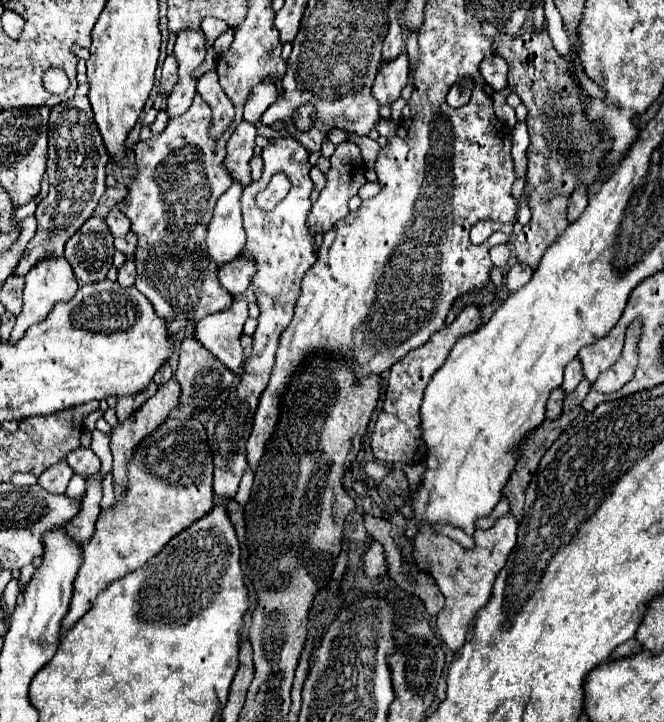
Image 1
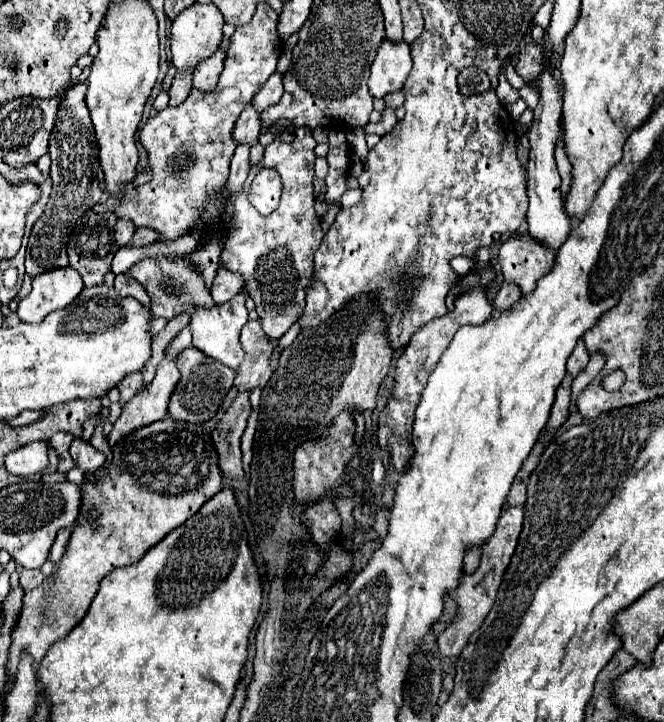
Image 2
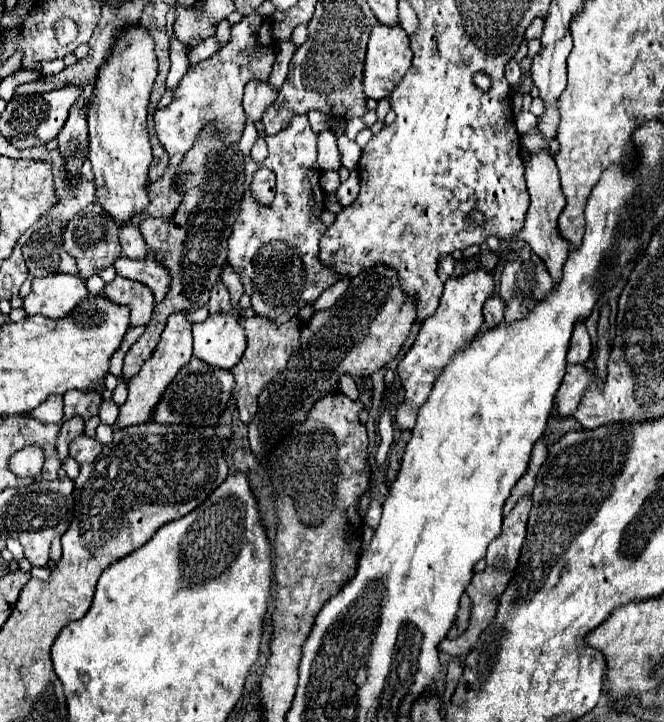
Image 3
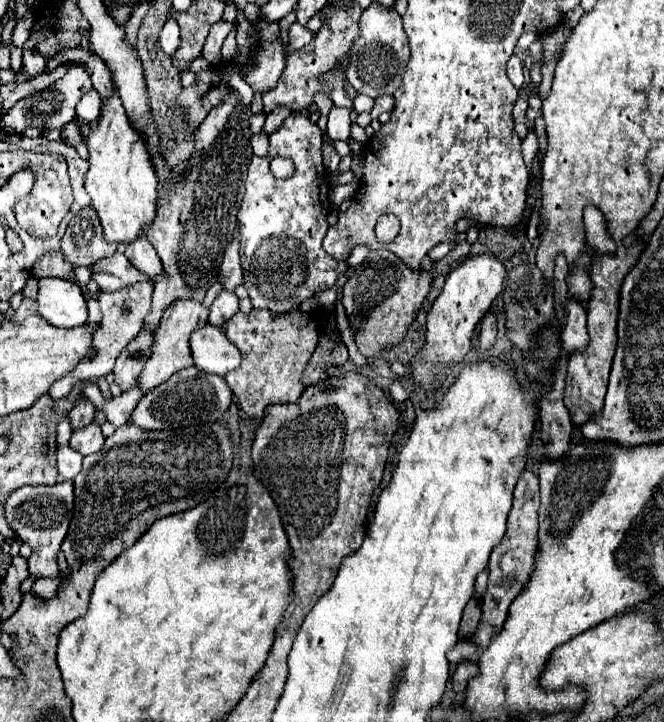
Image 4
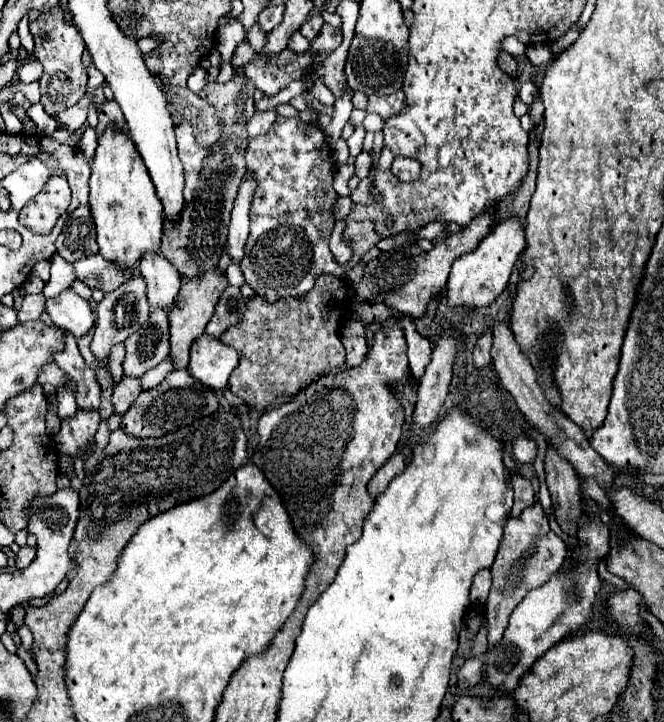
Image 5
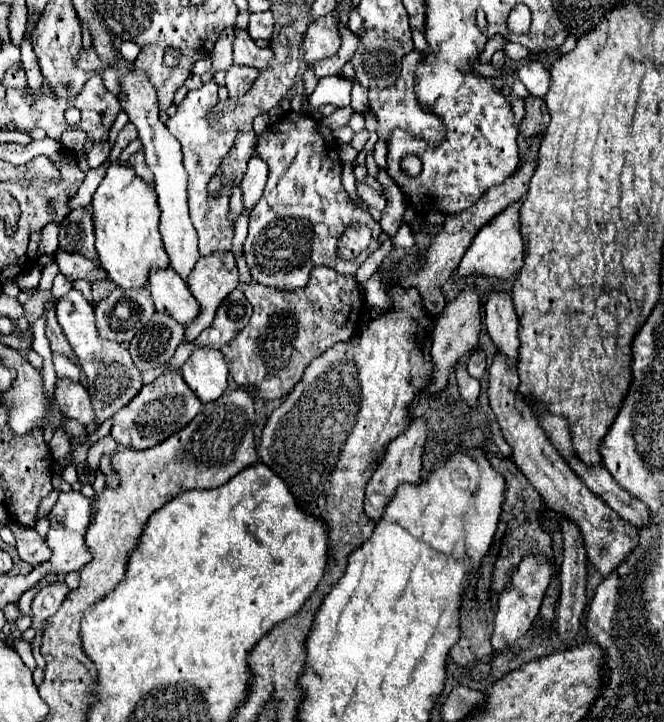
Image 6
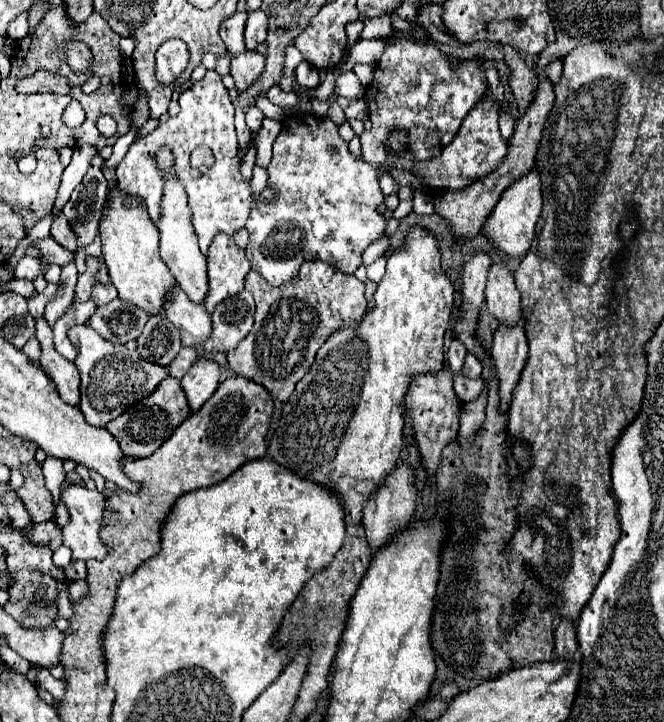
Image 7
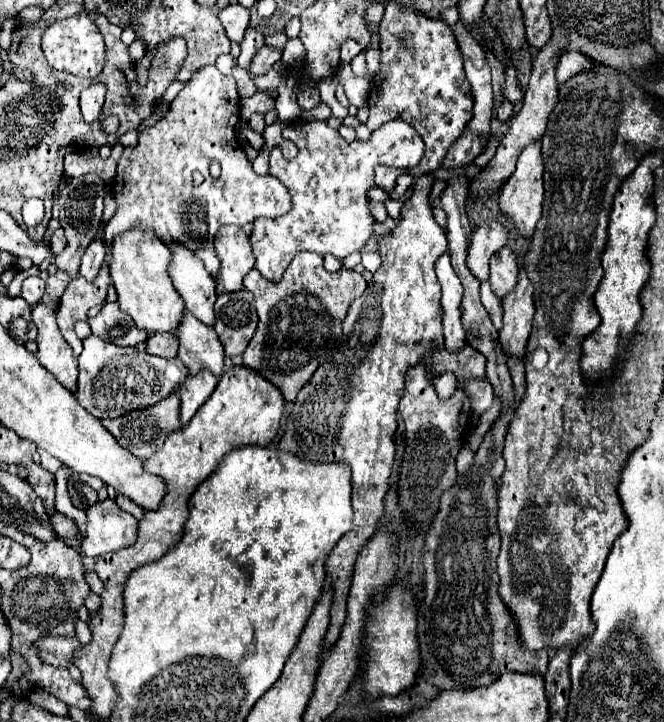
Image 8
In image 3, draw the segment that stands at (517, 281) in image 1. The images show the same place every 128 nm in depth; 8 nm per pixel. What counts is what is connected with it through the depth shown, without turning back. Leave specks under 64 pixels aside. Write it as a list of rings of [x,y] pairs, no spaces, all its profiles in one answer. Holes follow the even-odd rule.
[[[492,296],[484,304],[484,326],[486,328],[496,328],[504,318],[504,302],[500,296]]]

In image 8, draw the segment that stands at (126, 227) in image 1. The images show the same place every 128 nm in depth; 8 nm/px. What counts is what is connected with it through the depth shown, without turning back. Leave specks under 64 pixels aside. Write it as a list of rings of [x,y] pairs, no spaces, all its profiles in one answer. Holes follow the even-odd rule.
[[[188,310],[178,328],[178,358],[188,368],[190,376],[196,376],[202,370],[210,370],[214,376],[224,372],[224,346],[214,332],[206,324],[200,324]]]

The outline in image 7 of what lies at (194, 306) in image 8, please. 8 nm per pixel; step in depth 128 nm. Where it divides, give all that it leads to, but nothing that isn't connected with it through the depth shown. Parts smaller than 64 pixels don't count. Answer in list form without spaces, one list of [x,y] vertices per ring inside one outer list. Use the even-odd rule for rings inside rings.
[[[168,174],[168,184],[164,188],[164,200],[162,200],[162,218],[158,224],[160,230],[160,256],[164,264],[170,268],[172,276],[176,278],[178,286],[186,292],[186,296],[194,304],[204,304],[204,298],[208,294],[208,274],[206,274],[206,258],[200,252],[196,244],[196,234],[192,232],[192,222],[190,222],[190,210],[188,210],[188,200],[186,192],[176,180],[176,176]]]

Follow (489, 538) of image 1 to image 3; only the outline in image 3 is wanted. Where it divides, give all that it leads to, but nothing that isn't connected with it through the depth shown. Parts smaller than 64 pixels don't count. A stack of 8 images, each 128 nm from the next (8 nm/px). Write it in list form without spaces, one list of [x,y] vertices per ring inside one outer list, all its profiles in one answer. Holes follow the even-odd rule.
[[[522,496],[518,500],[518,504],[512,508],[512,512],[504,518],[504,524],[502,524],[502,534],[492,540],[492,544],[488,546],[488,554],[486,554],[486,570],[484,572],[478,572],[474,574],[466,594],[472,598],[472,616],[470,616],[470,624],[466,628],[466,632],[462,636],[458,636],[456,640],[444,640],[440,644],[440,650],[444,650],[446,654],[450,656],[466,656],[478,642],[480,634],[490,626],[490,622],[494,620],[496,616],[496,610],[498,610],[498,602],[500,602],[500,596],[504,594],[504,590],[508,588],[512,576],[514,576],[514,570],[518,568],[518,558],[520,558],[520,550],[522,550],[522,544],[526,540],[526,524],[528,524],[528,512],[532,508],[532,496]]]

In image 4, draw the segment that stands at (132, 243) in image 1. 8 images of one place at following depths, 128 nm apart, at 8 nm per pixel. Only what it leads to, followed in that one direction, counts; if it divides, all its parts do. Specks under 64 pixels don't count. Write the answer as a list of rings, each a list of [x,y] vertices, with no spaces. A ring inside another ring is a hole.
[[[232,92],[224,104],[214,106],[196,130],[196,152],[186,164],[190,170],[186,184],[176,176],[174,192],[166,194],[164,188],[160,190],[156,220],[144,234],[158,252],[164,274],[154,284],[152,310],[144,322],[146,328],[156,328],[164,308],[174,300],[192,298],[202,302],[206,290],[218,278],[220,256],[224,256],[224,248],[228,240],[232,240],[238,224],[236,214],[244,194],[244,168],[254,156],[250,148],[250,116],[252,110],[242,104],[236,92]]]

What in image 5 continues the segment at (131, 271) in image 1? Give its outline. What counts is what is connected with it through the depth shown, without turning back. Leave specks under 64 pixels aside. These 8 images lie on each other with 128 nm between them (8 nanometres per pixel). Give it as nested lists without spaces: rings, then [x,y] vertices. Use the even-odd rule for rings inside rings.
[[[134,272],[134,276],[132,276],[128,282],[124,282],[124,284],[118,286],[116,290],[108,292],[108,294],[104,296],[104,300],[98,304],[96,314],[98,314],[98,322],[96,322],[94,340],[92,340],[90,348],[92,348],[92,354],[100,360],[100,358],[104,358],[104,356],[110,352],[110,348],[112,348],[114,344],[124,342],[130,334],[138,332],[140,326],[142,326],[142,324],[148,320],[148,316],[150,316],[148,300],[146,300],[146,284],[144,284],[140,272]]]

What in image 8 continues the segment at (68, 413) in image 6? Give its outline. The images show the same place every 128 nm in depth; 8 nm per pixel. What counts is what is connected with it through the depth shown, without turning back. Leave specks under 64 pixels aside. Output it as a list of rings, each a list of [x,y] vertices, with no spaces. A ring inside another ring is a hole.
[[[58,302],[36,304],[32,308],[34,324],[38,326],[38,360],[40,364],[52,372],[60,384],[64,384],[70,392],[76,392],[78,380],[78,360],[72,354],[70,344],[64,340],[58,324],[56,324]]]

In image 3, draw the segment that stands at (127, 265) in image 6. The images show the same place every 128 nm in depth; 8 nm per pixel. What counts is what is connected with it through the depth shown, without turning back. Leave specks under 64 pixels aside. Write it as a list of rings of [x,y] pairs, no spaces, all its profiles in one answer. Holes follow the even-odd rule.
[[[128,28],[128,36],[116,44],[112,56],[98,70],[94,102],[86,114],[90,134],[88,160],[96,178],[96,198],[118,226],[132,222],[150,204],[148,166],[152,164],[152,146],[146,118],[156,66],[152,40],[148,40],[144,28]]]

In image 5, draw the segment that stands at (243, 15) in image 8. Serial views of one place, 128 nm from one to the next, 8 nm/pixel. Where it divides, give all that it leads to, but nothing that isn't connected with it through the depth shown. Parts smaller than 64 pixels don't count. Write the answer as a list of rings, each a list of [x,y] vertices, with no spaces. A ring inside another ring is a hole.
[[[288,48],[276,56],[266,56],[258,52],[240,68],[240,72],[248,76],[256,84],[256,88],[264,92],[264,96],[274,96],[294,78],[300,78],[312,60],[314,56],[308,56],[308,52],[298,56]]]

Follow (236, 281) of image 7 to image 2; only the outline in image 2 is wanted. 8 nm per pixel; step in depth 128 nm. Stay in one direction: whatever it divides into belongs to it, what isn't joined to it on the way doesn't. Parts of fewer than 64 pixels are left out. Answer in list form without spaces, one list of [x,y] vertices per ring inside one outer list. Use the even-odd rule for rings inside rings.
[[[166,356],[158,366],[154,380],[144,390],[140,390],[128,404],[124,404],[120,418],[112,424],[108,442],[116,444],[120,436],[126,436],[136,428],[142,428],[166,418],[168,400],[172,396],[172,390],[178,378],[180,378],[180,372],[176,368],[176,360]]]

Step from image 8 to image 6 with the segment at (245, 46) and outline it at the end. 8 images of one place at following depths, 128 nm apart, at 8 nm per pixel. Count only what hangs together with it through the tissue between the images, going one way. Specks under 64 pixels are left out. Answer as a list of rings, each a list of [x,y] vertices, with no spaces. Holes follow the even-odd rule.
[[[270,10],[260,14],[250,14],[248,34],[252,40],[268,40],[272,36],[272,28],[274,28],[274,16]]]

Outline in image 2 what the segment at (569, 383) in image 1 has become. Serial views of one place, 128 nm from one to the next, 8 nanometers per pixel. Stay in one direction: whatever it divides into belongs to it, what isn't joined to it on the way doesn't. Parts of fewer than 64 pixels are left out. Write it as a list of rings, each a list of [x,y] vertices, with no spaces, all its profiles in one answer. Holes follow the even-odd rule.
[[[580,338],[578,344],[576,344],[576,348],[574,348],[574,352],[568,358],[568,372],[572,376],[578,376],[586,364],[588,364],[588,348],[586,348],[584,340]]]

